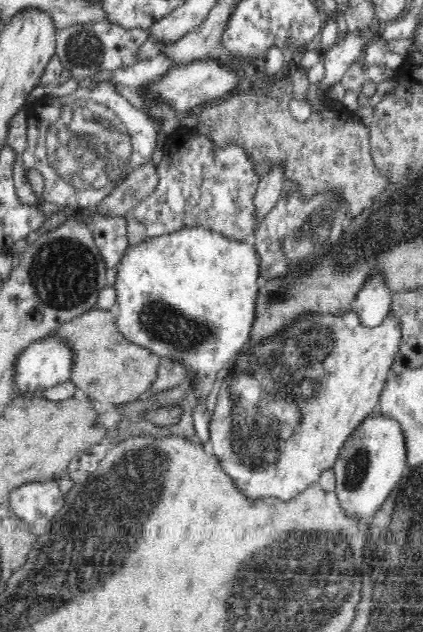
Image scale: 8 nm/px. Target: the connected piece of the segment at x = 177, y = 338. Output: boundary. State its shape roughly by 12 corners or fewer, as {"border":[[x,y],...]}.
{"border":[[189,227],[131,245],[117,328],[187,372],[199,441],[251,339],[252,240]]}

